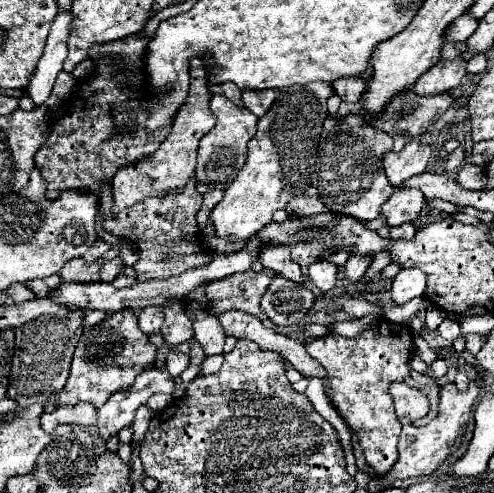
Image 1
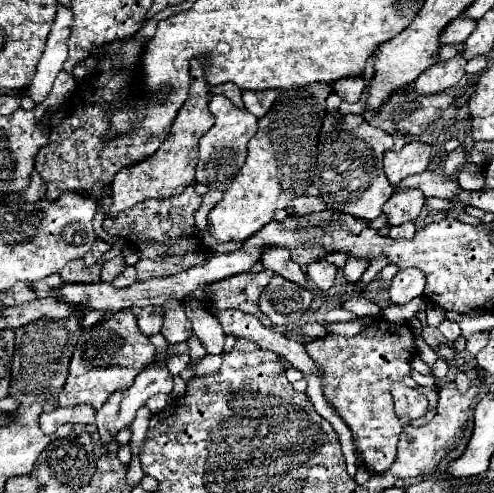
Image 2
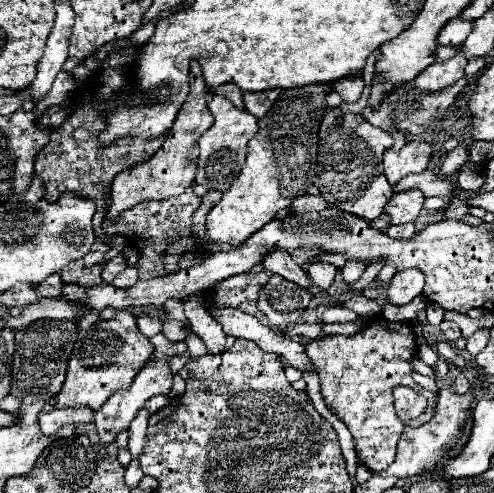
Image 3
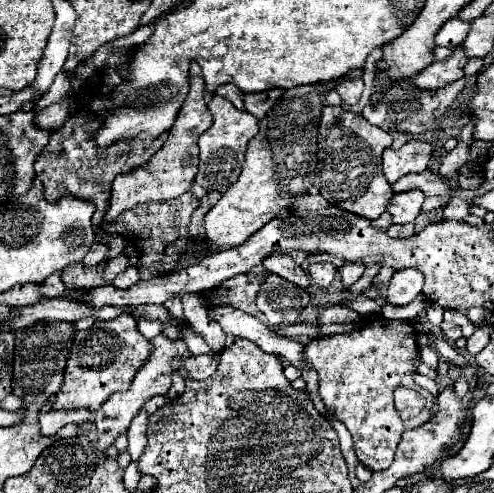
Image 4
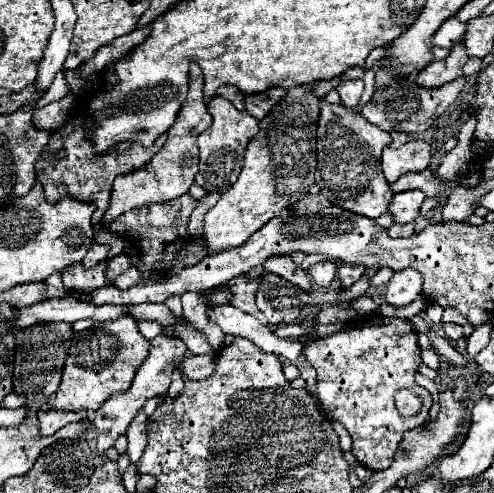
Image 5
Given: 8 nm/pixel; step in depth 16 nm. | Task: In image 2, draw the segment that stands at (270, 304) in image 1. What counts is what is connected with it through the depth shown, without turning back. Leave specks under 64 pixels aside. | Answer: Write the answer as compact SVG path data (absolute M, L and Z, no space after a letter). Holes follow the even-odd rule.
M272 276L260 294L260 310L268 316L272 326L296 326L300 316L308 310L314 294L282 276Z

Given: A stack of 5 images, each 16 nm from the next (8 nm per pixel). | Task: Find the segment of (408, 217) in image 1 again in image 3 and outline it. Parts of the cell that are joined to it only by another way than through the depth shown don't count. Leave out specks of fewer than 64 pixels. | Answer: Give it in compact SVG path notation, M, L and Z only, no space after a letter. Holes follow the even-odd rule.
M406 190L406 192L396 192L392 200L386 204L386 212L392 218L392 224L406 224L414 222L416 216L420 214L424 202L424 194L420 190Z

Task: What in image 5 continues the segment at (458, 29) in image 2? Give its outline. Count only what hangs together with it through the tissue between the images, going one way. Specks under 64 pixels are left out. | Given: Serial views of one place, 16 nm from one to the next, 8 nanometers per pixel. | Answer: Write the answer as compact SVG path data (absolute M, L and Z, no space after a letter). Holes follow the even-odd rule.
M448 18L436 30L436 36L432 36L432 44L440 46L440 48L450 48L452 44L464 40L464 34L466 34L466 24L458 22L456 18Z

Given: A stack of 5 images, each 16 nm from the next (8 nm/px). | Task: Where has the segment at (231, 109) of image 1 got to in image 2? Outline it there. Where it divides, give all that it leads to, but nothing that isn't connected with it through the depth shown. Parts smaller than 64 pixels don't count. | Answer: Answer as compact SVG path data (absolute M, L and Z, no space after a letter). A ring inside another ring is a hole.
M212 96L210 112L216 116L216 124L200 138L200 156L196 168L196 182L210 190L228 190L232 180L238 176L246 160L246 144L258 132L258 118L248 110L236 108L226 96Z

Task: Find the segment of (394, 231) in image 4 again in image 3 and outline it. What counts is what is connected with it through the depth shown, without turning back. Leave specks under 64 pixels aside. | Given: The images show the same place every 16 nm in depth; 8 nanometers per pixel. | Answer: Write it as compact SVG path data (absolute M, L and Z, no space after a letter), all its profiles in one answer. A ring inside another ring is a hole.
M400 224L400 226L390 226L388 228L390 238L412 238L414 236L414 224Z

